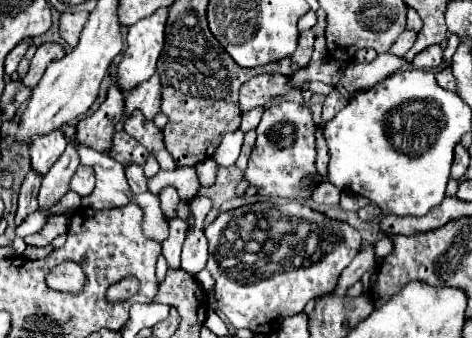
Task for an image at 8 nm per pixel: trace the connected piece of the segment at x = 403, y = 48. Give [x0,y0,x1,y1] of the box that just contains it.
[388,30,416,56]

